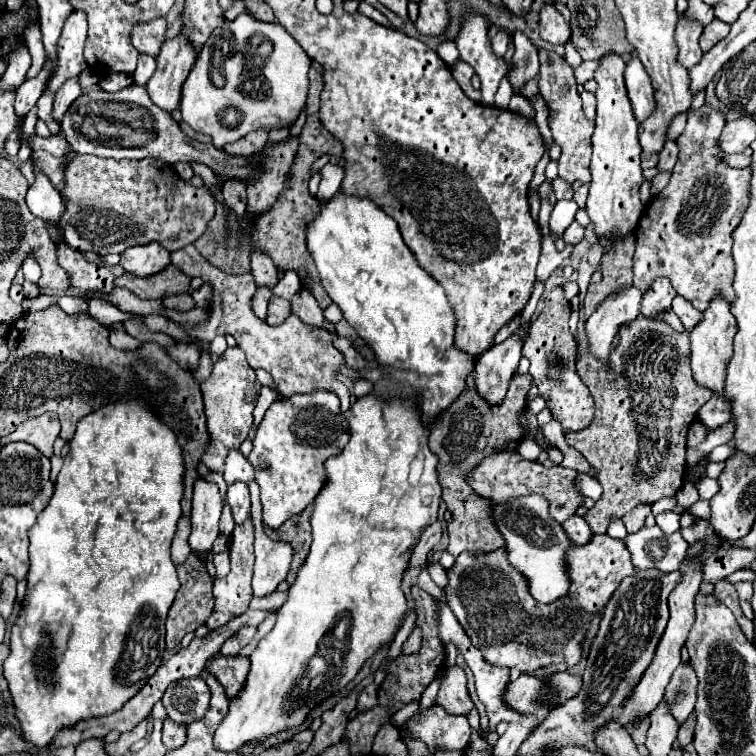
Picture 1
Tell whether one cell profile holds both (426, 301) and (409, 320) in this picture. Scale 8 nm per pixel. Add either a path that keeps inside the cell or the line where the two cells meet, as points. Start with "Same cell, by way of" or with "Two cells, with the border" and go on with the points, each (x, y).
Same cell, by way of (416, 311)

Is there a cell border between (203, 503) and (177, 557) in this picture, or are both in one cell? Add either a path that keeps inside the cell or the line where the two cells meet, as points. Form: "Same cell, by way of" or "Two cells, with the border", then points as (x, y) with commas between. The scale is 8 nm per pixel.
Two cells, with the border (190, 515), (191, 535), (189, 538), (189, 542), (194, 555)

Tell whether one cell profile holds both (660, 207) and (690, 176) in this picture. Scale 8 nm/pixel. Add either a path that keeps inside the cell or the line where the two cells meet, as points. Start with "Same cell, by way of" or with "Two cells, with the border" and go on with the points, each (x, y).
Same cell, by way of (677, 196)

